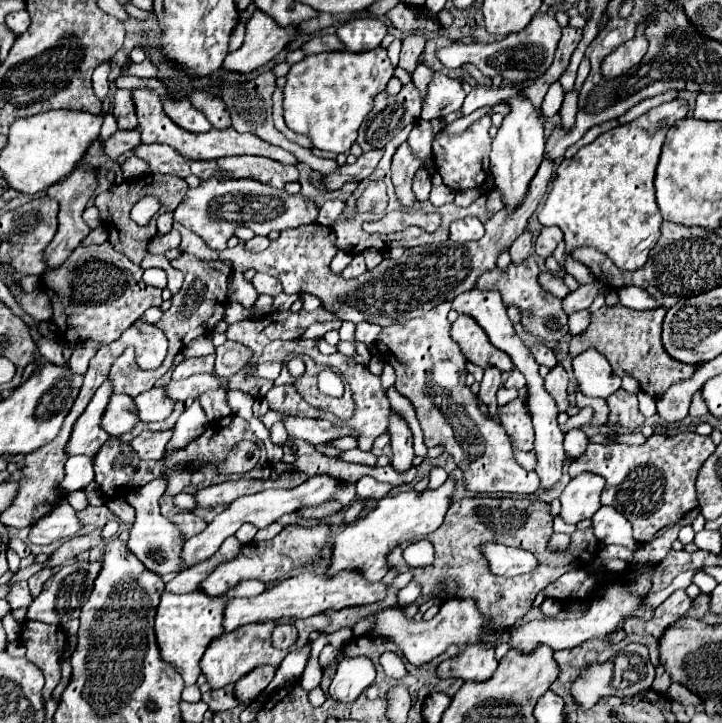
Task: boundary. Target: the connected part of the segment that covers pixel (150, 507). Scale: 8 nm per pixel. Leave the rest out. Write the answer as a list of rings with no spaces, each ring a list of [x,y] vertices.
[[[158,477],[154,481],[146,483],[144,487],[136,489],[134,493],[126,495],[126,501],[136,509],[136,521],[134,521],[134,527],[130,531],[128,547],[144,563],[144,567],[156,575],[178,573],[182,569],[180,553],[184,547],[184,537],[180,535],[180,531],[174,523],[170,523],[166,517],[162,517],[160,507],[158,507],[158,499],[164,495],[166,485],[168,485],[166,477]]]

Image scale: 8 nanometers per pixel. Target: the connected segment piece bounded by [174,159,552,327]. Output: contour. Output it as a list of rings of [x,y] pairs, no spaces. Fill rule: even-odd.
[[[544,159],[538,173],[530,181],[530,191],[524,199],[524,203],[516,209],[502,209],[498,211],[488,223],[486,223],[486,233],[478,241],[470,241],[466,245],[450,245],[450,241],[438,243],[438,245],[428,245],[428,247],[412,247],[406,249],[404,255],[398,261],[384,259],[372,271],[366,271],[358,279],[342,279],[334,275],[330,269],[330,262],[337,253],[335,246],[334,233],[330,227],[326,229],[320,223],[304,225],[298,229],[286,229],[280,233],[276,241],[270,243],[270,247],[262,253],[250,253],[244,249],[242,243],[238,243],[234,249],[224,249],[224,251],[212,251],[202,237],[196,233],[188,231],[182,223],[174,223],[174,229],[182,233],[182,243],[180,249],[184,253],[192,253],[198,259],[212,261],[212,259],[222,259],[226,265],[230,265],[234,271],[260,271],[268,273],[280,279],[282,291],[284,293],[310,293],[316,295],[322,301],[322,307],[332,311],[336,317],[342,321],[368,321],[376,325],[392,325],[396,321],[408,321],[414,317],[420,317],[434,305],[440,305],[442,301],[452,301],[456,295],[474,289],[474,281],[486,271],[496,267],[496,257],[498,249],[508,249],[512,241],[518,237],[520,231],[524,231],[530,215],[536,211],[542,195],[546,193],[548,181],[552,175],[552,161]]]

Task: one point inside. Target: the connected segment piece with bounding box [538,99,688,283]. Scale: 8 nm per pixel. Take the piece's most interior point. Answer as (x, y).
(603, 197)

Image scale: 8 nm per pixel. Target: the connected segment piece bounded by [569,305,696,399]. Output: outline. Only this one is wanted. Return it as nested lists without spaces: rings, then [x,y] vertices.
[[[622,305],[600,307],[598,311],[592,313],[592,321],[588,329],[581,335],[574,336],[570,341],[570,356],[574,358],[584,352],[586,347],[594,345],[610,361],[616,375],[634,377],[640,383],[640,389],[656,399],[670,385],[690,377],[690,373],[696,371],[696,365],[682,365],[680,361],[666,357],[666,351],[662,349],[662,339],[660,339],[664,315],[666,315],[666,309],[634,311]]]

